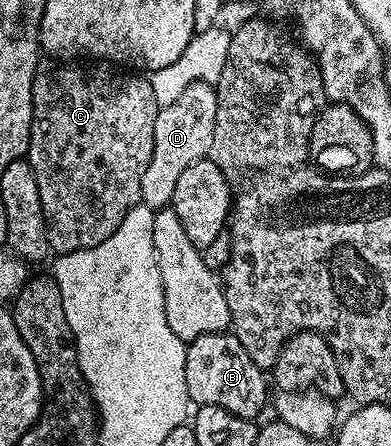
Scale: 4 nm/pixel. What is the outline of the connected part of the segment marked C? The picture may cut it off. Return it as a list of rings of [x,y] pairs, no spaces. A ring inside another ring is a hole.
[[[53,64],[50,70],[38,69],[33,81],[33,119],[31,120],[31,136],[29,137],[29,153],[27,160],[31,164],[31,172],[35,172],[35,184],[39,184],[39,204],[43,204],[43,216],[47,228],[49,249],[54,255],[79,252],[83,248],[91,248],[104,238],[110,238],[119,228],[123,216],[127,216],[130,208],[141,202],[141,185],[143,172],[147,172],[147,164],[151,160],[151,152],[155,144],[155,116],[159,109],[155,100],[152,81],[137,72],[121,72],[112,74],[109,70],[88,70],[85,64]]]

